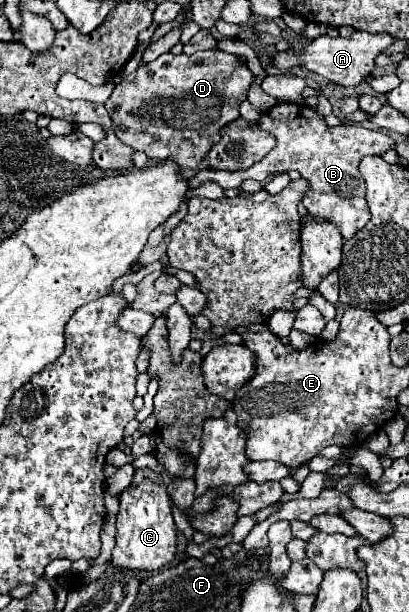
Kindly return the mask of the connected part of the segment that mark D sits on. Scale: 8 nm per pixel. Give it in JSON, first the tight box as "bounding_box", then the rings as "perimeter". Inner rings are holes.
{"bounding_box":[105,49,255,169],"perimeter":[[[221,49],[197,51],[193,55],[163,53],[151,63],[141,61],[135,73],[123,77],[123,81],[115,85],[111,97],[105,101],[105,109],[115,121],[115,131],[123,143],[143,151],[151,161],[173,159],[181,169],[195,169],[205,153],[219,143],[221,127],[239,117],[239,105],[247,99],[253,79],[255,77],[247,63]]]}

